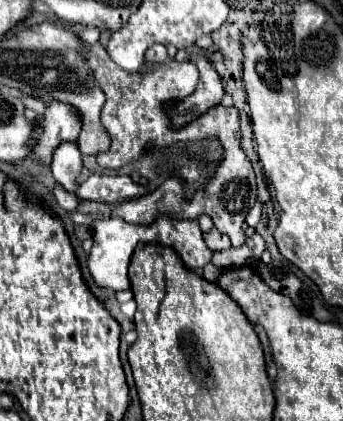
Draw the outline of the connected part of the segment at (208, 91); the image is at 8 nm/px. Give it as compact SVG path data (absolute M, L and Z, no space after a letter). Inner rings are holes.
M200 51L200 53L190 53L190 61L198 67L200 71L200 79L198 85L194 89L194 93L182 101L178 101L176 105L170 105L168 115L170 115L170 125L172 127L182 127L182 111L198 111L198 113L206 113L210 107L218 105L224 97L224 87L222 81L214 69L214 65L208 61L208 57Z

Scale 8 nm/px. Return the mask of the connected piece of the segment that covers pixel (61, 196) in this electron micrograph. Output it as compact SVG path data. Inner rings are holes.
M56 184L53 189L53 194L56 197L58 204L67 211L75 211L83 202L74 192L65 190L60 184Z

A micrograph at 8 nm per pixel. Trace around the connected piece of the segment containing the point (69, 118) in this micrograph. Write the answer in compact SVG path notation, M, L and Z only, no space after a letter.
M52 101L50 105L46 105L46 113L40 119L40 123L44 127L44 133L38 145L34 147L34 155L38 155L40 163L50 165L54 147L58 147L62 141L78 139L82 119L80 119L80 113L72 105Z

